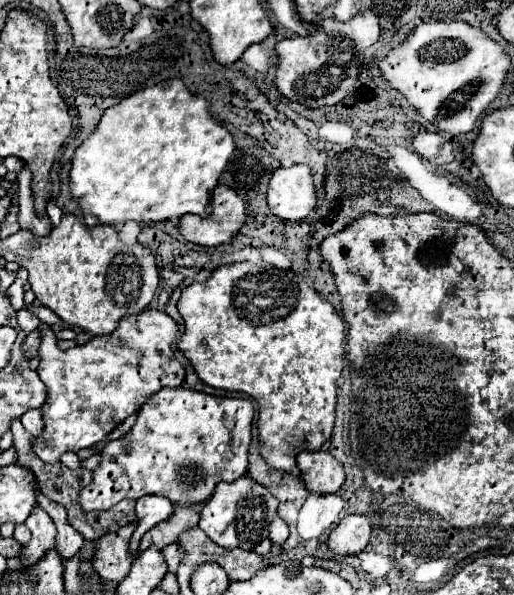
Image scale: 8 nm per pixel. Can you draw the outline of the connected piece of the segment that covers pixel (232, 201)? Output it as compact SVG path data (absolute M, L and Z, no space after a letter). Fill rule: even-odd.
M219 184L213 192L213 212L207 218L187 214L179 222L179 232L185 240L199 246L221 246L245 224L245 202L237 192L225 184Z

